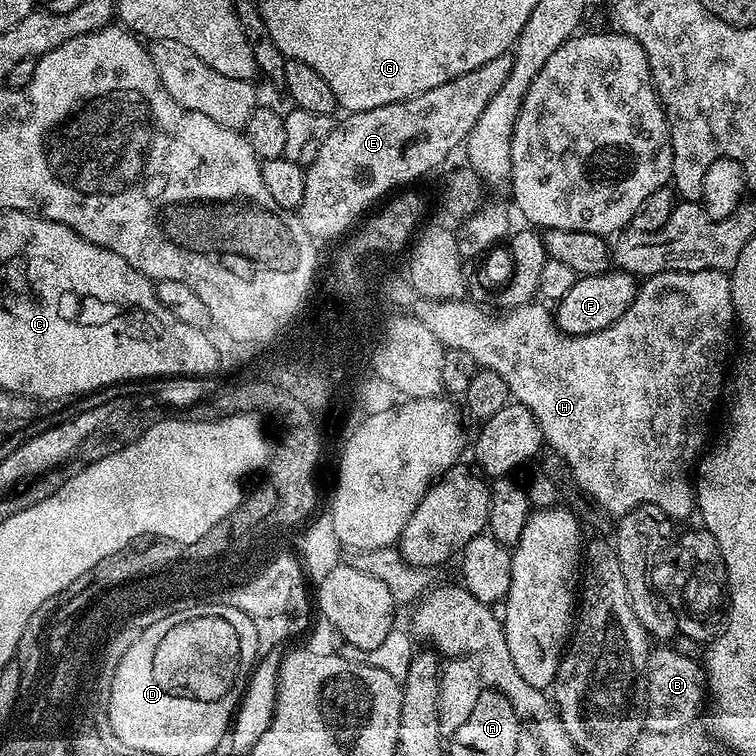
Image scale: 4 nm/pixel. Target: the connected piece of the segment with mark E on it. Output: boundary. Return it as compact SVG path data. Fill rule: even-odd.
M507 51L450 82L436 86L434 90L370 111L351 112L341 123L339 121L320 143L305 171L306 187L298 215L306 232L320 242L340 235L343 237L374 206L374 202L379 203L396 189L409 185L406 183L440 165L454 147L463 145L478 115L510 76L512 65L513 56L511 51Z

